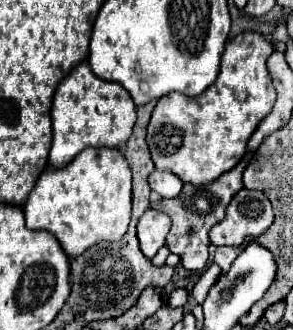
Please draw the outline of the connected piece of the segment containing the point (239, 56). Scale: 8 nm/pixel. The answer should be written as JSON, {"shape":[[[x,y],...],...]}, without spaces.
{"shape":[[[243,31],[227,43],[221,57],[219,77],[205,93],[199,97],[183,97],[181,93],[169,93],[167,97],[161,97],[147,127],[147,145],[155,167],[167,169],[175,173],[183,183],[193,185],[207,185],[219,175],[231,171],[243,159],[251,133],[257,129],[259,121],[271,113],[271,105],[275,103],[275,87],[267,71],[267,59],[271,53],[273,45],[259,31]]]}

